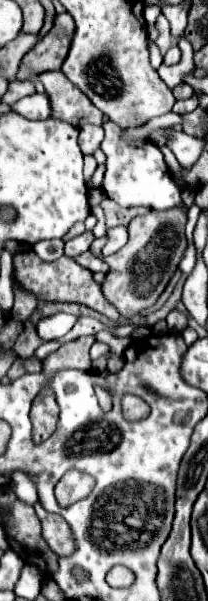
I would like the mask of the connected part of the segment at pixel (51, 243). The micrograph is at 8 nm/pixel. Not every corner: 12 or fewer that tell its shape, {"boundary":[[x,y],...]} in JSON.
{"boundary":[[41,240],[33,250],[47,262],[63,256],[63,240]]}

